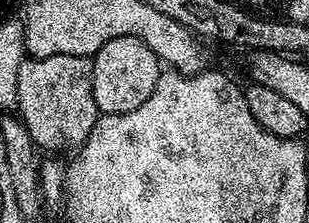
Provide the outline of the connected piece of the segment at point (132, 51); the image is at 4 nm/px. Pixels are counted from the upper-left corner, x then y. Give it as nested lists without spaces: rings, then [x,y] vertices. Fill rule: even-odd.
[[[118,36],[101,50],[97,50],[91,62],[93,70],[93,98],[95,105],[103,114],[125,114],[129,110],[137,110],[149,94],[153,94],[153,86],[157,86],[157,78],[161,71],[161,61],[145,42],[132,36]]]

